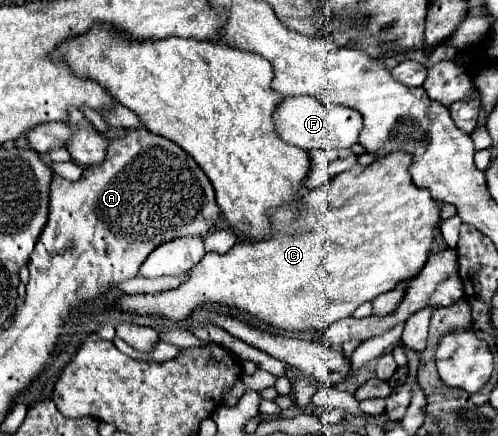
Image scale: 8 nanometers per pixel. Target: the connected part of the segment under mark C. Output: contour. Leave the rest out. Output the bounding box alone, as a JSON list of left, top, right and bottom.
[118,152,440,330]

